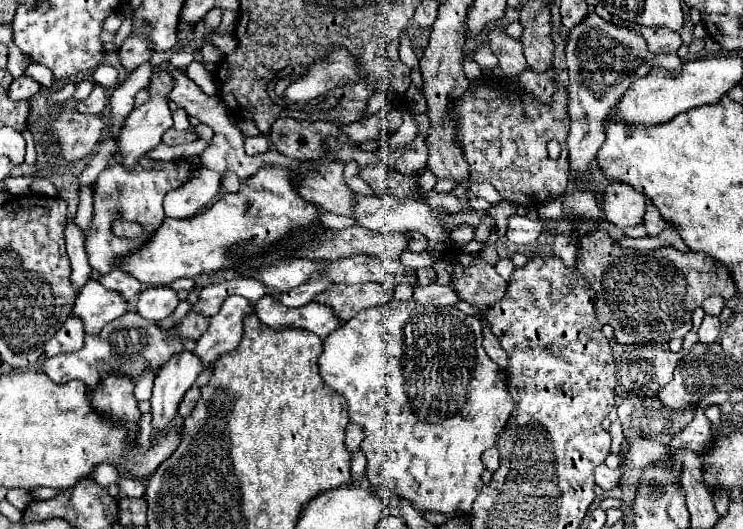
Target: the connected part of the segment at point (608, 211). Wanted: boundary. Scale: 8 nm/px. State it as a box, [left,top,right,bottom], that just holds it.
[602,182,646,228]

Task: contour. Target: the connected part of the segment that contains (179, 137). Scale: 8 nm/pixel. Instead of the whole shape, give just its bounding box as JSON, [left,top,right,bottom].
[162,128,198,146]

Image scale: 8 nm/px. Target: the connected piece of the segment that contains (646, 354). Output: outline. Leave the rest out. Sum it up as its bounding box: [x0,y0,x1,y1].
[612,332,698,396]

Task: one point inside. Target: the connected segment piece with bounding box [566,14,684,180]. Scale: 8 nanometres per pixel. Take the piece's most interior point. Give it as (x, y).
(604, 59)

